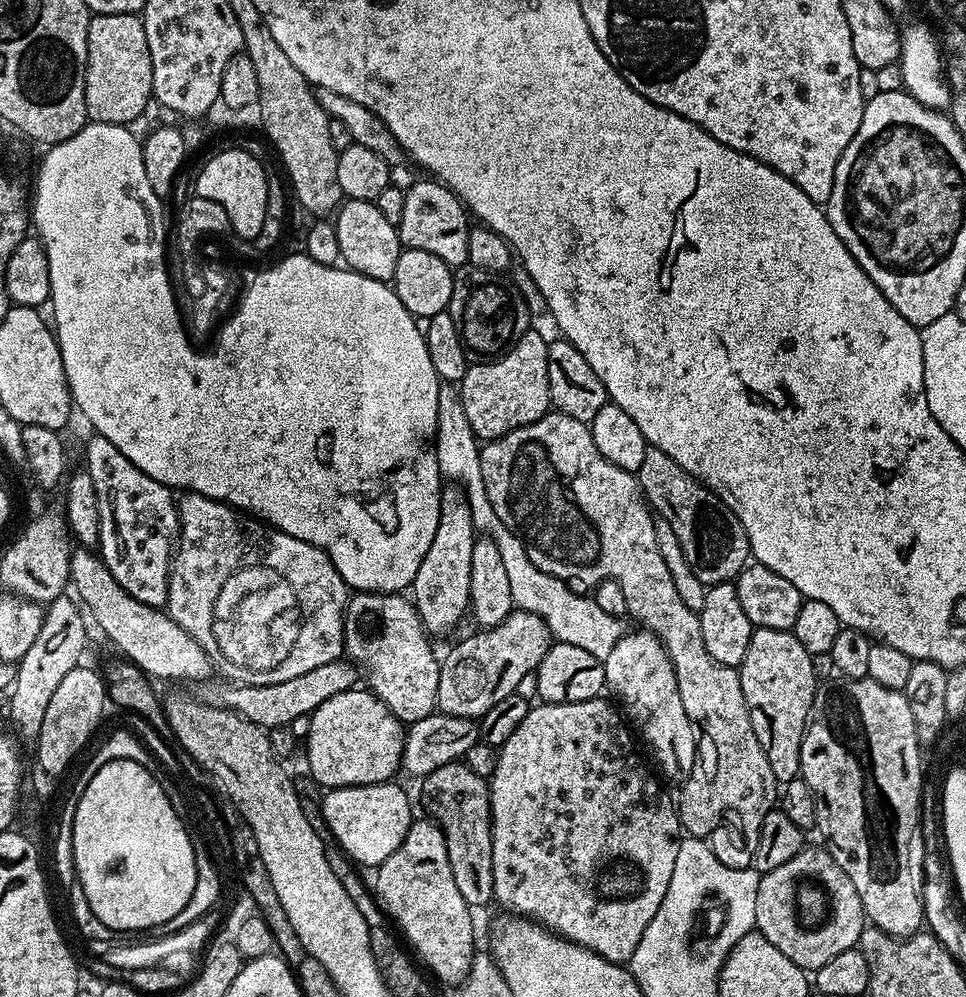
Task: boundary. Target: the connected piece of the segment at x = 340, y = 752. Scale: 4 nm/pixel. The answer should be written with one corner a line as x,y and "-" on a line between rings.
360,691
339,692
334,698
326,698
307,721
308,768
324,790
383,784
401,771
405,725
372,691

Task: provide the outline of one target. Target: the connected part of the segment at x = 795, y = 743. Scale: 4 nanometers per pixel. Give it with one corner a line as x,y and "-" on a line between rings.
756,628
738,671
742,694
750,710
750,726
754,726
754,734
758,734
758,742
764,748
766,762
770,762
770,770
774,770
774,778
777,782
785,782
799,777
802,738
818,687
812,656
791,630

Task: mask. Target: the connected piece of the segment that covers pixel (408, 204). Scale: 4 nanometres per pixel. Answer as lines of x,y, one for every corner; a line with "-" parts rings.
435,178
423,179
414,181
405,190
404,201
400,204
398,231
401,245
404,248
426,250
426,254
438,254
442,262
453,266
467,265
469,213
445,184

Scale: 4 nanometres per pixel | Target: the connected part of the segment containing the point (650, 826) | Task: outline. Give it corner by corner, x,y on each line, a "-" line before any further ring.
576,698
572,702
576,708
568,708
568,724
560,724
560,736
532,736
532,768
520,768
520,776
490,777
493,897
496,904
505,904
506,907
513,908
511,910
513,913
534,918
537,924
543,924
556,935
566,940
573,940
575,944
589,948
592,952
597,952
611,964
623,965
631,961
646,926
650,926
654,914
658,912
658,906
662,904
662,898
666,896
666,886
670,884
670,874
674,872
674,858
678,858
680,845
678,837
682,832
680,818
673,797
671,800
660,789
659,782
652,777
651,770
644,765
643,758
636,753
636,744
628,733
629,725
621,709
608,700

